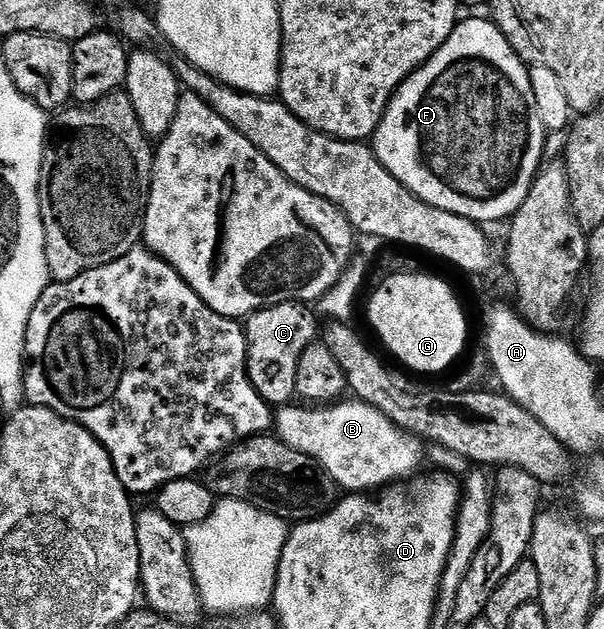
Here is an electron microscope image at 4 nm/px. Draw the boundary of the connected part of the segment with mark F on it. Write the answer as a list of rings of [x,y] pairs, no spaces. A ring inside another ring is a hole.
[[[475,17],[472,21],[460,20],[456,24],[447,42],[425,64],[419,66],[414,73],[410,73],[407,80],[395,90],[395,96],[387,104],[387,109],[383,113],[381,123],[373,138],[373,148],[377,159],[388,169],[389,175],[396,177],[409,192],[441,211],[461,215],[476,223],[503,220],[506,222],[514,217],[521,203],[525,203],[525,195],[529,195],[529,187],[535,182],[535,174],[539,172],[540,164],[545,157],[543,154],[545,130],[543,124],[535,117],[533,87],[528,66],[515,54],[513,47],[507,42],[505,35],[494,20],[486,20],[482,21],[481,18]]]

